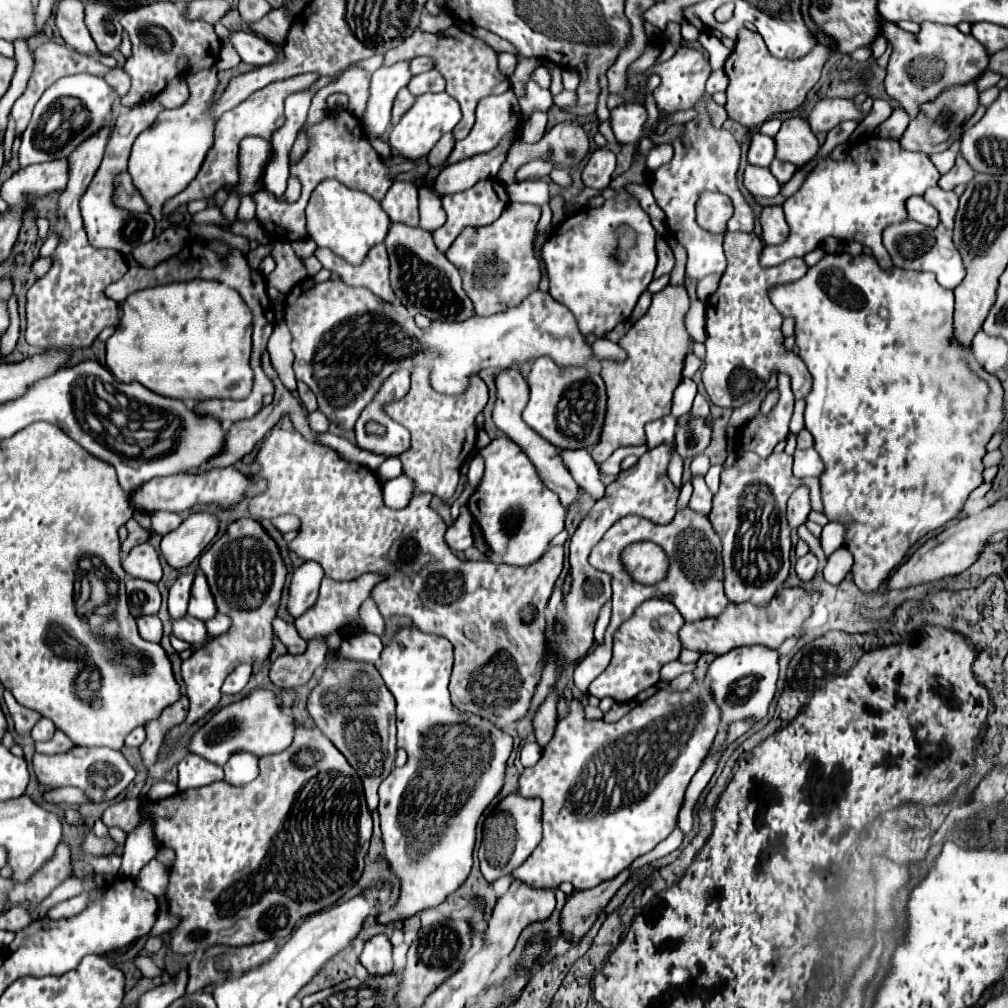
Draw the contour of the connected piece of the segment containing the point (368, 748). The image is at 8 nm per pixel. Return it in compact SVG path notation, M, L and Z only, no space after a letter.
M332 651L326 657L326 673L320 685L308 697L308 711L316 723L316 727L334 743L334 747L348 759L348 763L356 769L364 783L364 795L368 801L370 811L378 805L378 785L390 775L394 769L396 759L396 713L394 713L394 697L386 689L384 679L368 663L354 663L354 661L336 661L332 659Z

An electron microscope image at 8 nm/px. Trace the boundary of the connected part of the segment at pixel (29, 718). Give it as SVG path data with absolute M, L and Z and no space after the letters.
M8 689L4 691L4 701L6 701L6 705L8 705L8 713L10 713L12 721L14 721L14 727L16 727L16 733L18 733L18 735L30 733L32 727L42 719L40 713L18 705L18 701L14 699L14 695L12 695Z

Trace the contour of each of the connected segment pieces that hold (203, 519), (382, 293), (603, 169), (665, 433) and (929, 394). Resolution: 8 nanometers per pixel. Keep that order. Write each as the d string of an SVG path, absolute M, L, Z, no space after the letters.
M200 509L184 519L182 525L164 535L160 543L160 551L166 557L168 565L176 569L190 565L216 537L218 525L220 519L210 509Z
M384 243L376 245L374 249L370 249L366 261L358 267L348 265L346 261L342 261L340 257L336 257L330 249L316 249L314 251L316 259L322 263L324 269L336 273L346 285L350 287L366 287L372 293L376 293L378 297L382 297L384 301L394 301L394 291L390 289L388 283L388 253Z
M596 149L582 171L584 185L592 189L600 189L600 191L606 189L612 179L614 167L616 167L614 153L610 149Z
M674 415L652 421L650 425L646 425L646 445L652 449L652 447L658 447L660 443L674 441L674 429L676 429Z
M846 253L842 255L826 255L822 261L818 261L814 267L808 269L806 277L788 283L778 285L770 291L770 299L776 305L776 309L784 317L796 319L796 345L800 349L800 359L806 363L810 375L812 375L812 389L806 395L806 429L814 437L814 449L818 451L820 459L824 461L824 473L820 475L820 491L822 491L822 503L824 503L824 515L828 521L842 523L846 527L844 547L854 555L854 565L850 569L852 579L856 587L862 593L874 593L880 589L880 585L888 579L890 571L894 571L902 559L908 555L910 547L930 531L942 529L948 521L958 519L958 515L964 509L964 503L968 495L982 485L982 473L984 473L984 455L986 455L986 443L992 439L992 435L1000 429L1004 421L1004 401L1002 401L1002 385L1000 379L994 373L988 373L972 353L970 345L960 345L954 337L954 293L940 287L934 273L918 273L918 271L906 271L892 267L888 271L880 269L880 265L870 255L856 255L850 257Z

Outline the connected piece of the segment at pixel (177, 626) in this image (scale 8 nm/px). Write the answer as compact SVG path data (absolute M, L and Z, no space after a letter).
M182 617L178 621L172 623L172 629L174 629L174 635L190 645L204 645L206 639L208 639L208 633L206 633L206 625L204 621L198 621L196 617Z

